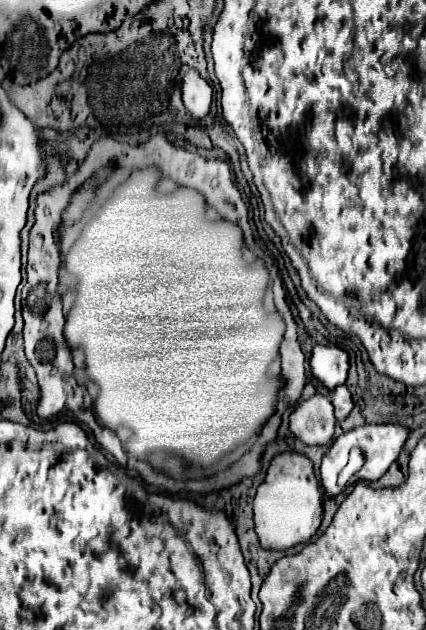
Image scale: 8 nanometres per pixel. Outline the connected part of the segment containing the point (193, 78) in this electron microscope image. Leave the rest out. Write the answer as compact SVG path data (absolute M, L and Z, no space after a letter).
M189 71L183 77L183 103L193 117L193 121L201 121L211 111L213 91L205 79L199 77L197 71Z

